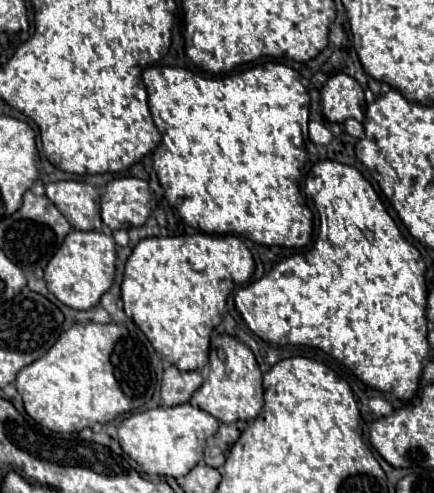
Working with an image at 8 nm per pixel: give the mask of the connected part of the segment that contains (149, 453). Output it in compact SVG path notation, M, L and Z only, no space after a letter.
M189 403L175 407L157 407L143 413L125 417L119 423L119 443L121 449L137 461L147 475L165 477L185 477L201 459L207 437L211 437L219 427L219 421L199 407Z

